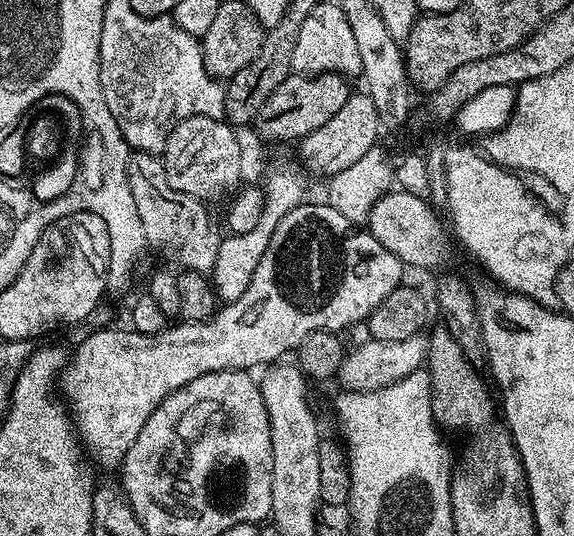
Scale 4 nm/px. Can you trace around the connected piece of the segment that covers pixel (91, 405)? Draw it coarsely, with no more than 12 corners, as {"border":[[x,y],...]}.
{"border":[[325,201],[203,322],[94,328],[60,394],[117,471],[172,392],[365,323],[401,260]]}

